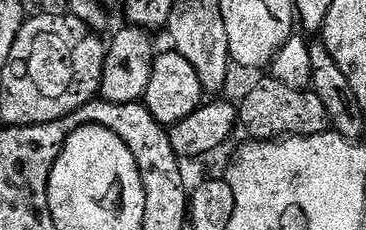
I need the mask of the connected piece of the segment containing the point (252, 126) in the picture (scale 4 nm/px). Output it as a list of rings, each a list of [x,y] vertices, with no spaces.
[[[272,78],[261,80],[239,104],[239,124],[246,128],[250,137],[257,140],[273,140],[286,136],[314,136],[330,127],[327,109],[312,90],[283,86]]]

